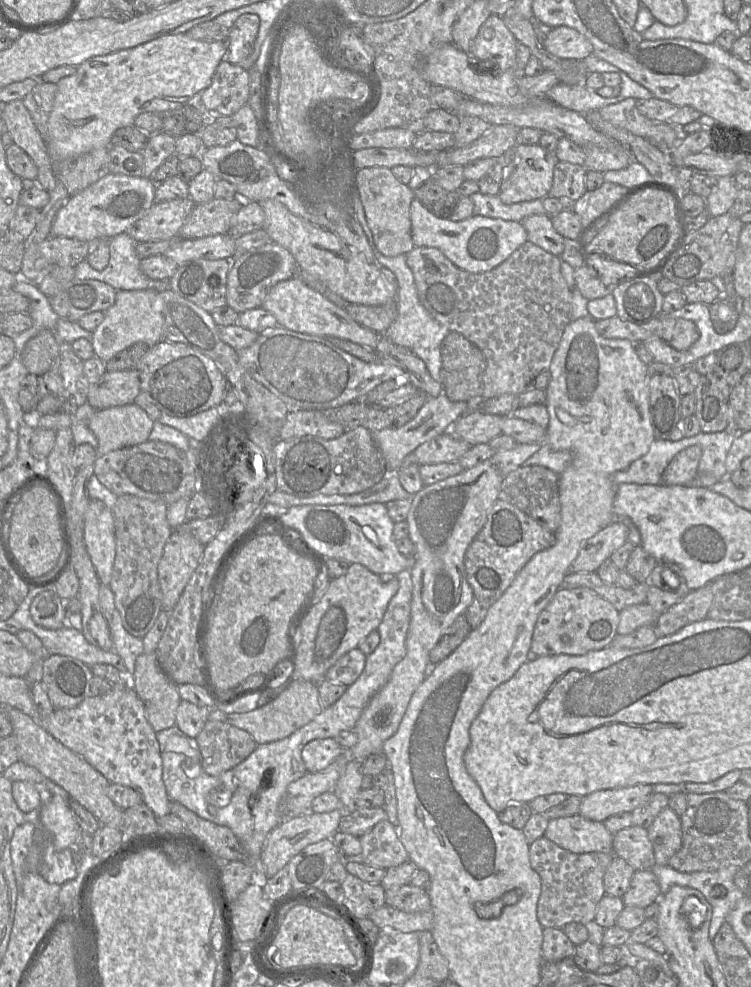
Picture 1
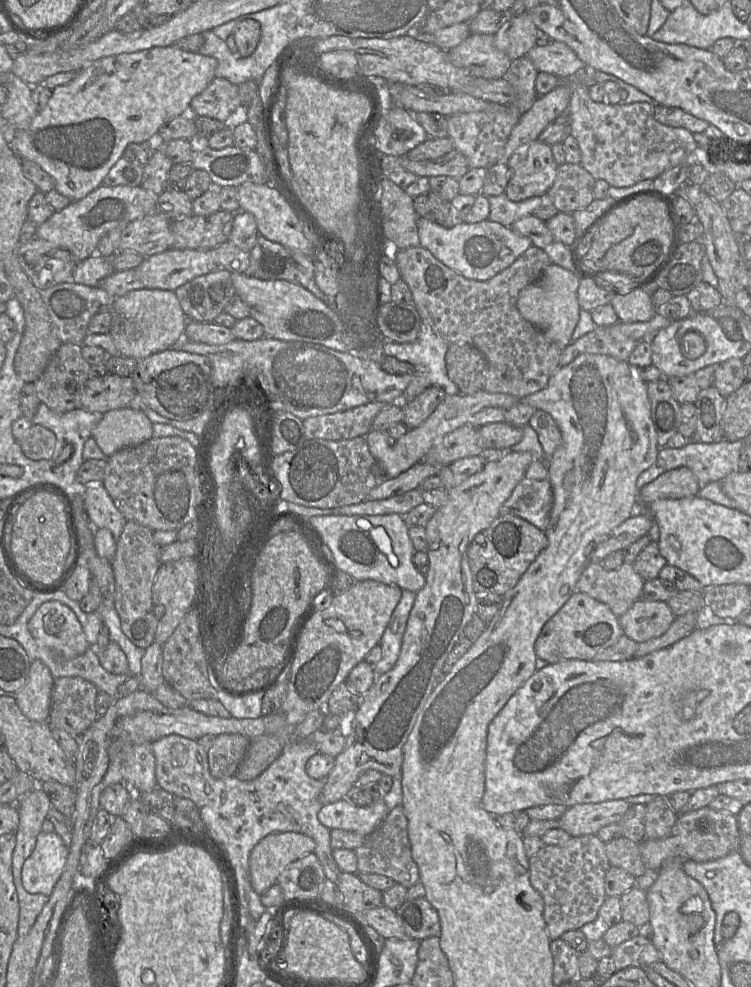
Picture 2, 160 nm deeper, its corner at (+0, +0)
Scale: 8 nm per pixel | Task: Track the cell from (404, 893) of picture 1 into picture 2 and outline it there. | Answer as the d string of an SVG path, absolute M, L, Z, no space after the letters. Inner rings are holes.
M426 897L406 900L395 912L408 938L421 941L440 936L439 915Z

